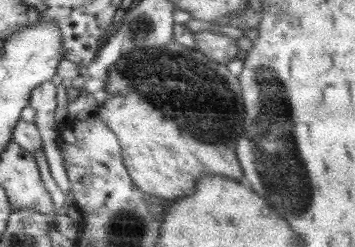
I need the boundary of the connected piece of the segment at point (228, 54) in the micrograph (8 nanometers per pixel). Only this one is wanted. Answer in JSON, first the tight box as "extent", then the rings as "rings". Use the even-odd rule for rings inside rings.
{"extent":[193,30,243,64],"rings":[[[211,30],[199,31],[193,34],[197,49],[208,59],[218,63],[227,64],[240,61],[243,52],[238,47],[237,39],[213,32]]]}

